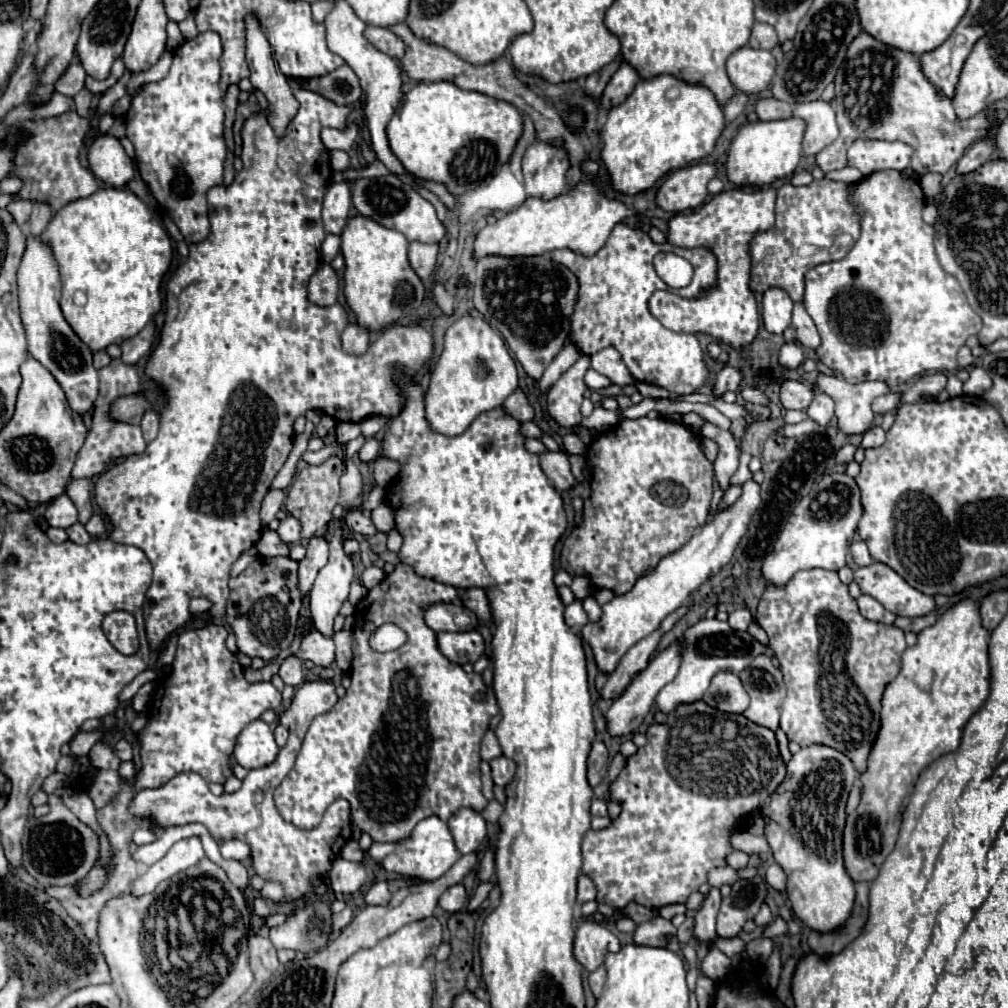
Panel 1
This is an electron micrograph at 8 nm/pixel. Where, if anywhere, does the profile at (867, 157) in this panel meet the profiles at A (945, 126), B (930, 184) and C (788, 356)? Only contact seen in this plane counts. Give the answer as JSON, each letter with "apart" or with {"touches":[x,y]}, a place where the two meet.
{"A":{"touches":[882,140]},"B":"apart","C":"apart"}

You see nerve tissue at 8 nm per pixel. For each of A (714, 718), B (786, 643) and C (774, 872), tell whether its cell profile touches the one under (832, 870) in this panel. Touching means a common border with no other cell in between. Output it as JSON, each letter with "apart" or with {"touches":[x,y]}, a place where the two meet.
{"A":{"touches":[777,786]},"B":{"touches":[835,749]},"C":{"touches":[784,872]}}

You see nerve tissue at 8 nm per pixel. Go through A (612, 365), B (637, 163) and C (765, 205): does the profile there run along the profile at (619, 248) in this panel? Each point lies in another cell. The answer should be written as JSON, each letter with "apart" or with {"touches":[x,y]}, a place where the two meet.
{"A":{"touches":[620,357]},"B":"apart","C":{"touches":[680,295]}}

